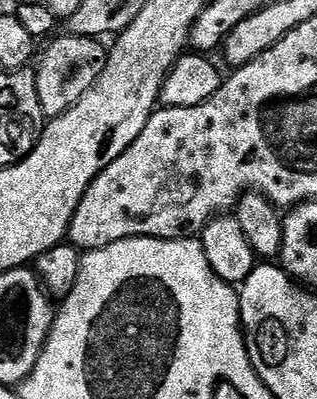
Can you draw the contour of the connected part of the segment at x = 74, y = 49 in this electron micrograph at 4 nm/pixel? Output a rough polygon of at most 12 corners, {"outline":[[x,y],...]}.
{"outline":[[66,34],[37,60],[47,118],[69,111],[107,65],[98,39]]}

